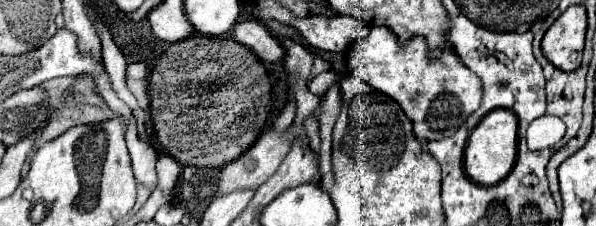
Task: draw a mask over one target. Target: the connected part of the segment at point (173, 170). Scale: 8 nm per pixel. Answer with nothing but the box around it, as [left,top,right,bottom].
[157,154,181,194]

